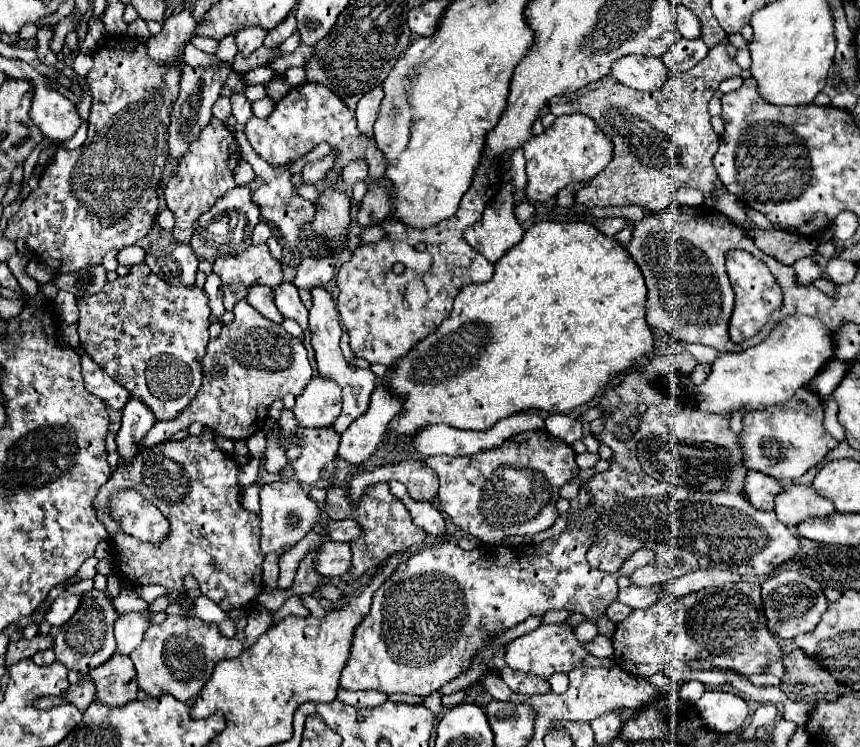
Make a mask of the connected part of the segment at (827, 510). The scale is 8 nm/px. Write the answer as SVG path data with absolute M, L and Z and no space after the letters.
M786 485L776 497L774 511L778 515L778 521L788 525L788 529L796 529L800 521L812 517L828 517L836 513L832 501L818 495L812 487L806 485Z

